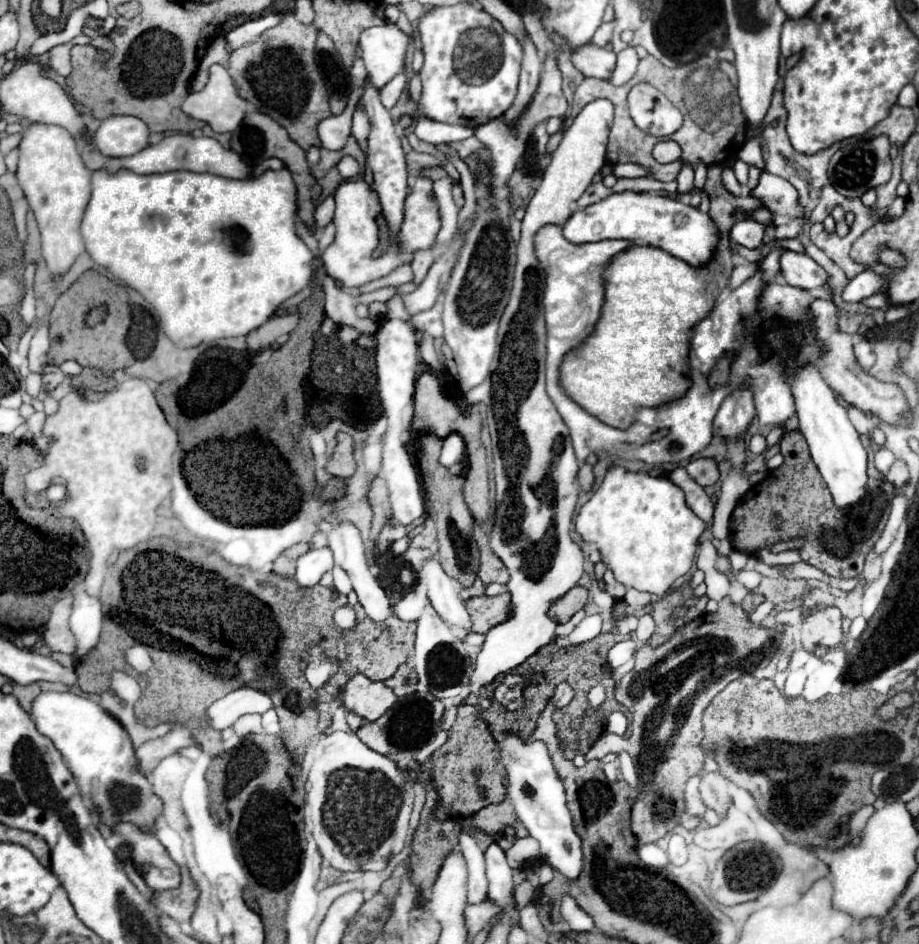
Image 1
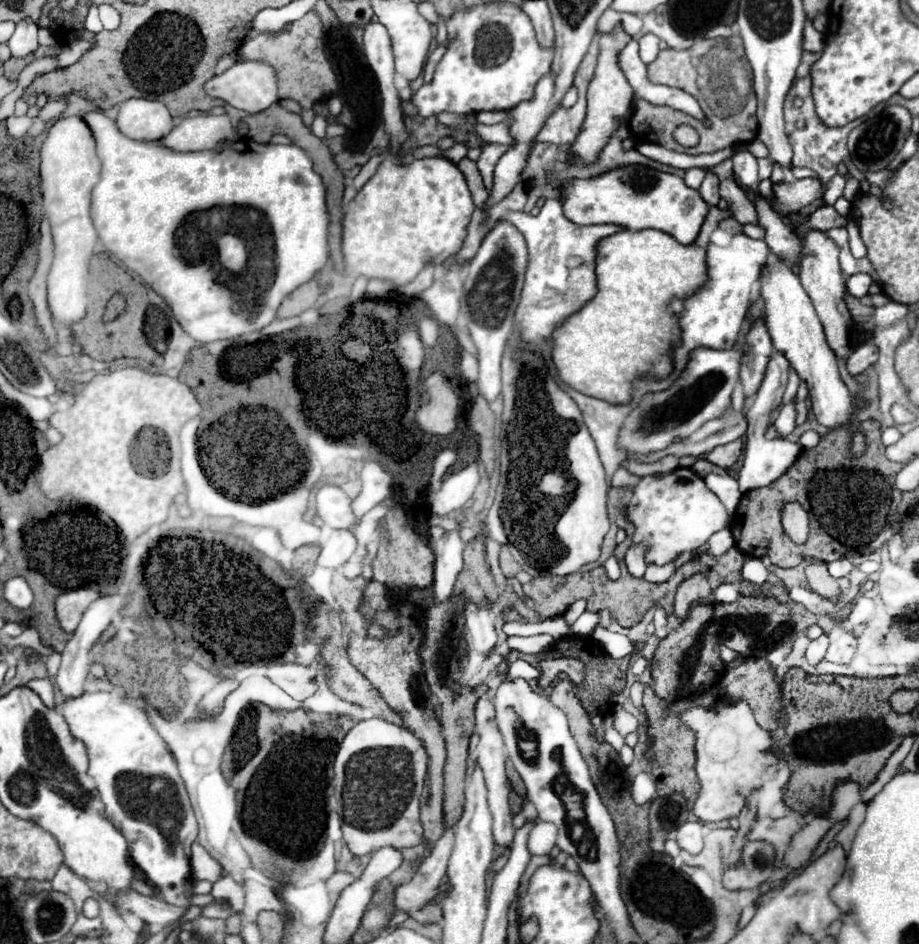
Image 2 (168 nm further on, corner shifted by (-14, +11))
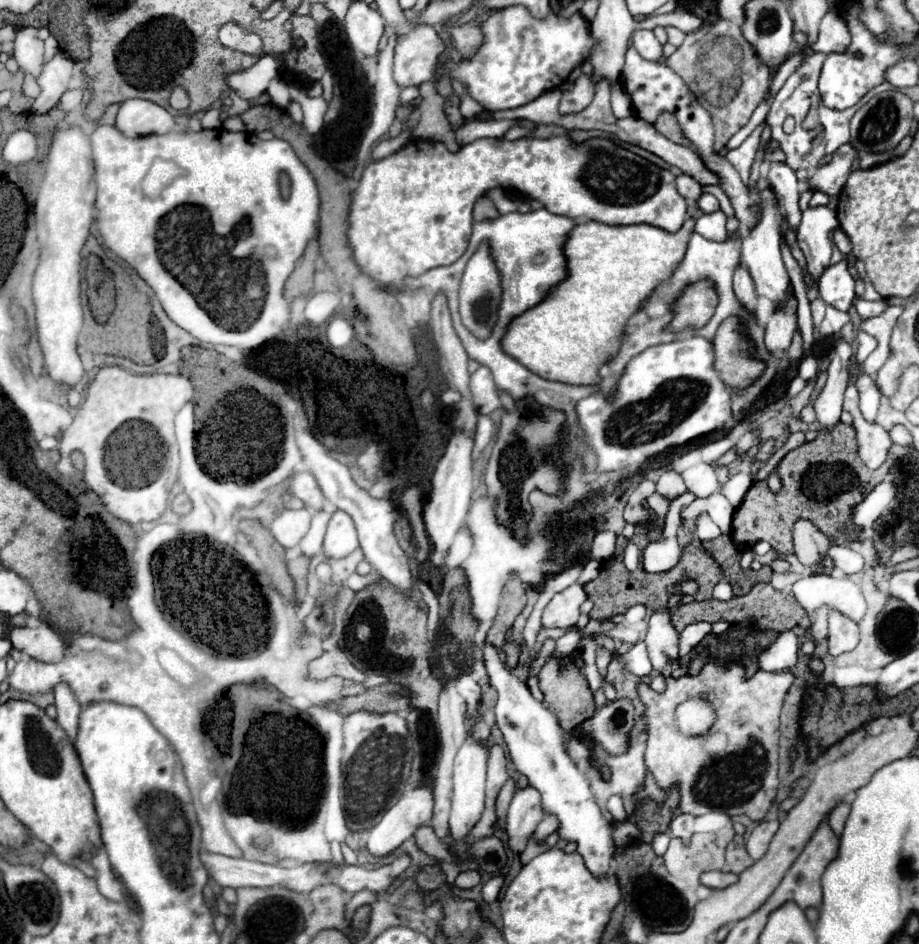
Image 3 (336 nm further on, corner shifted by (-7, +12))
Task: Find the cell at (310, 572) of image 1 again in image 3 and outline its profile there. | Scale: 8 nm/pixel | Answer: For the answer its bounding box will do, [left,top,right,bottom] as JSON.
[324,510,364,559]

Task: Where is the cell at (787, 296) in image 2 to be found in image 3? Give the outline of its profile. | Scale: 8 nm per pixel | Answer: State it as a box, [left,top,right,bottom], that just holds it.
[742,190,790,308]

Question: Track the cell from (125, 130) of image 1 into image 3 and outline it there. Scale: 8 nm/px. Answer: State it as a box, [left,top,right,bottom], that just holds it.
[114,98,176,138]

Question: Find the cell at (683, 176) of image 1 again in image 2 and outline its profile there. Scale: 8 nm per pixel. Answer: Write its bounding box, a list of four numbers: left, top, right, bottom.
[685,169,705,189]

